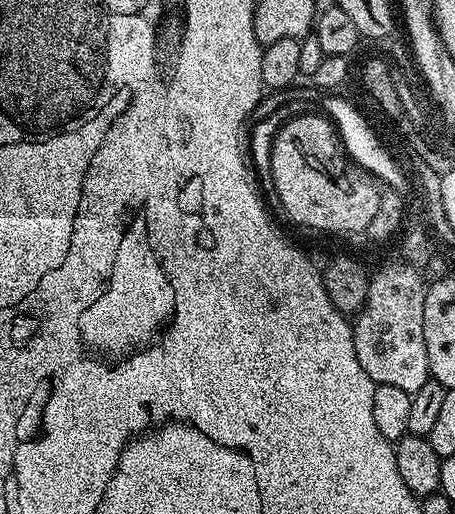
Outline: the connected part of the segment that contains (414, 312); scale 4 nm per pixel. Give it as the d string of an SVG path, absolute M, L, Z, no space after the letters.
M390 268L389 271L382 272L371 288L370 305L363 312L362 320L355 320L352 327L356 362L360 362L364 374L368 374L374 385L400 386L400 390L413 394L420 390L420 386L424 386L426 380L431 379L431 374L426 371L426 353L422 344L422 290L419 288L417 276L410 269Z

